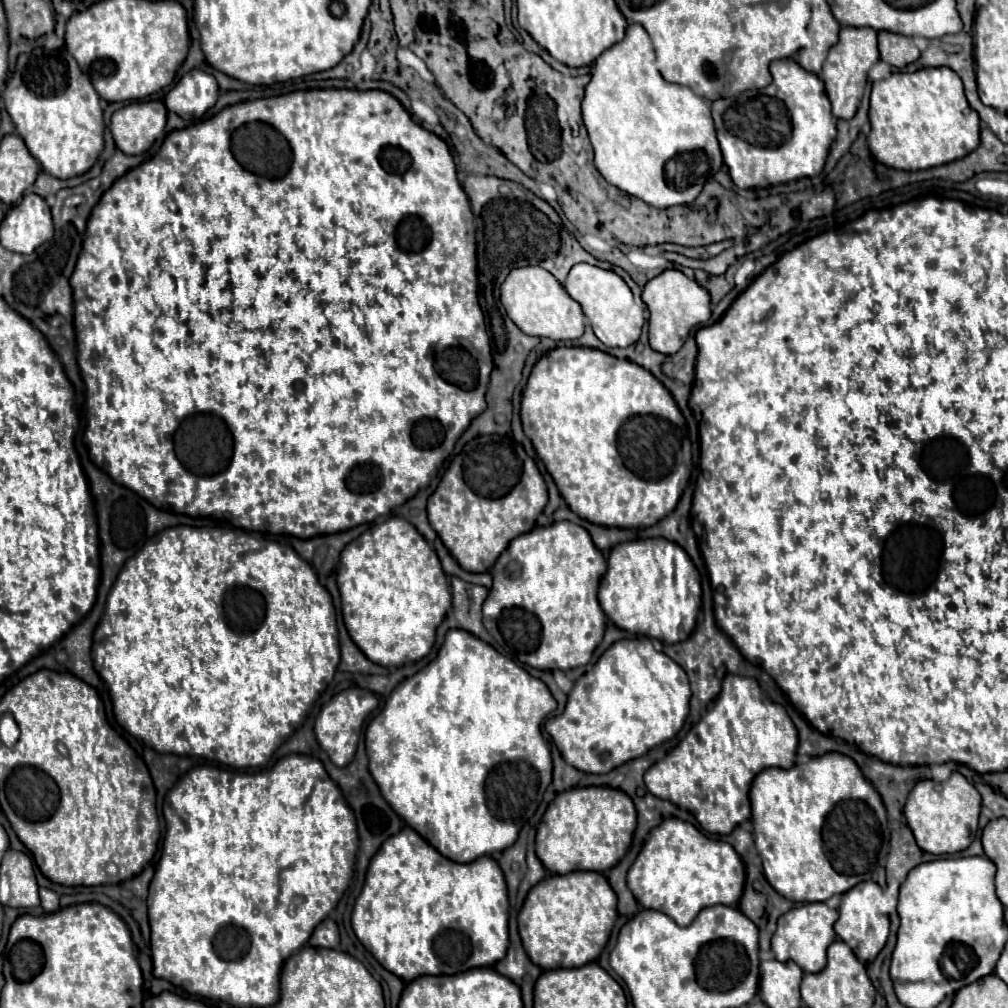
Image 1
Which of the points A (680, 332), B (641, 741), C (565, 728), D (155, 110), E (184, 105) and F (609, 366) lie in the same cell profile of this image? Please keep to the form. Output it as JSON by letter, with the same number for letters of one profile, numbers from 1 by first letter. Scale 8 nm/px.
{"A":1,"B":2,"C":2,"D":3,"E":4,"F":5}

